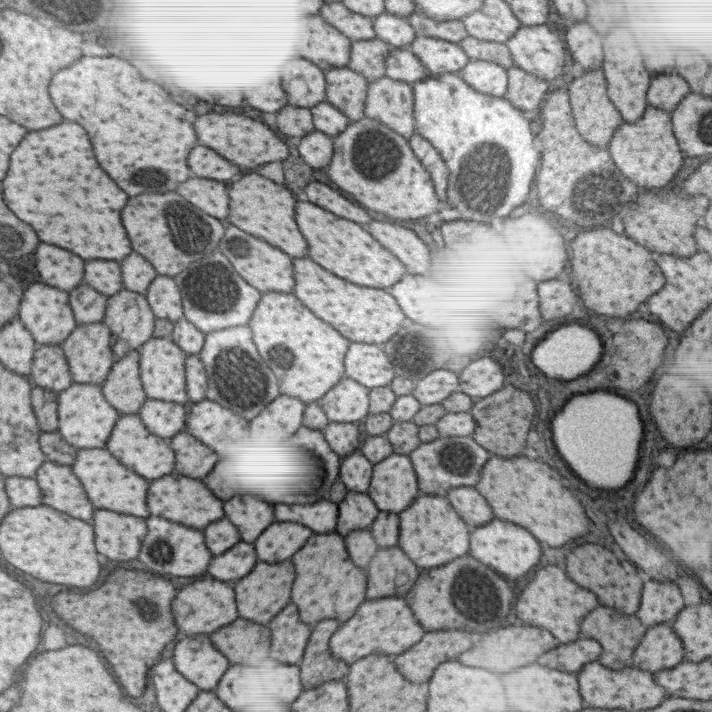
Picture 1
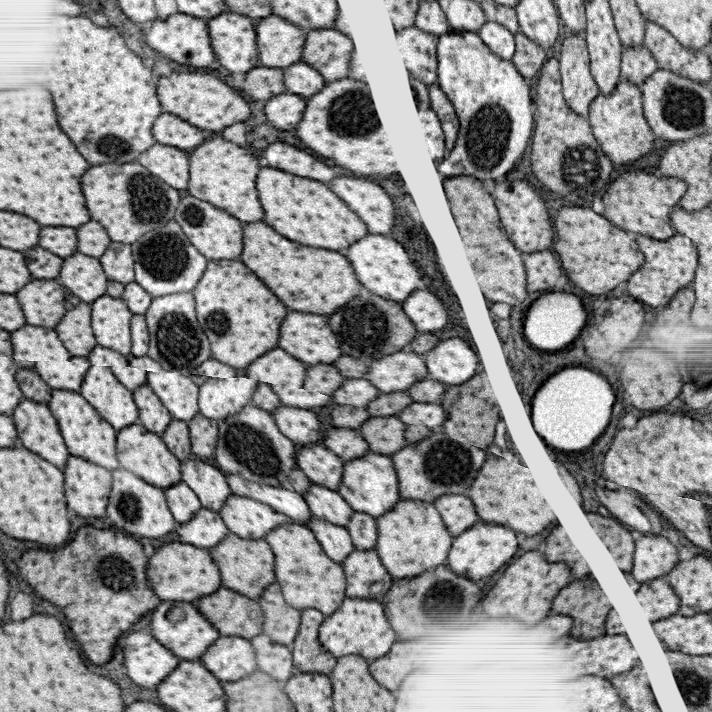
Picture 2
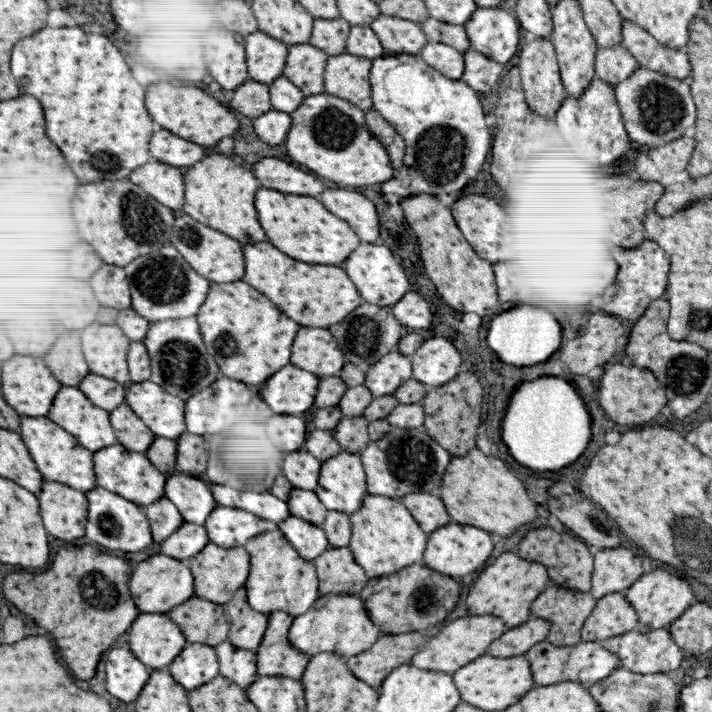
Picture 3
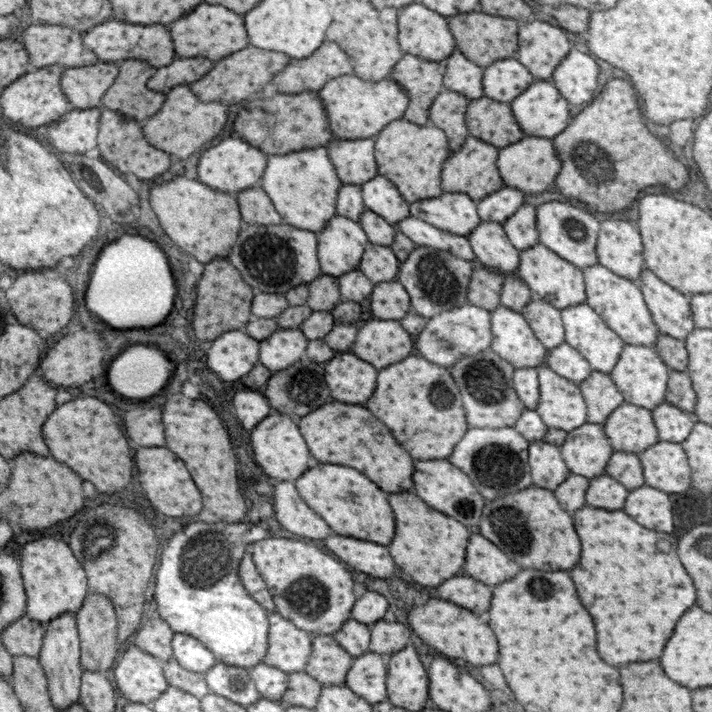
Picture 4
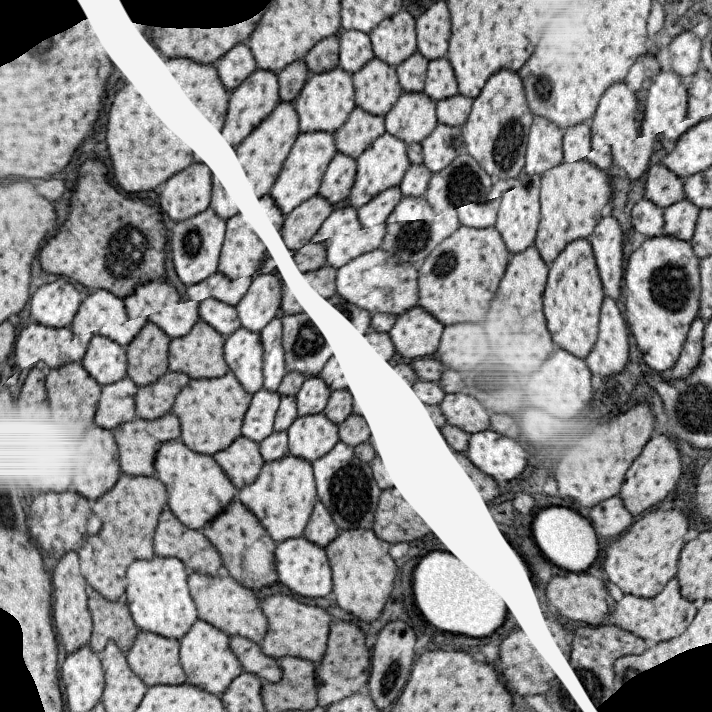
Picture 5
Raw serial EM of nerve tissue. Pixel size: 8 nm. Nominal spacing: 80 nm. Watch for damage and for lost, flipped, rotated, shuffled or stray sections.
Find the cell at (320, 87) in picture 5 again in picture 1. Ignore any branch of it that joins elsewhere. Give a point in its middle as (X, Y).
(84, 422)

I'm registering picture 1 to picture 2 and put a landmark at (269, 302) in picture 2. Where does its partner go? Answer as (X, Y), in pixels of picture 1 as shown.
(329, 334)

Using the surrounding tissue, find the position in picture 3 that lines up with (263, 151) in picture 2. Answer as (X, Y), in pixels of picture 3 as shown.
(258, 170)

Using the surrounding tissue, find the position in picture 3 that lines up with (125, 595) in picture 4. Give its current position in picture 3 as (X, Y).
(515, 111)

